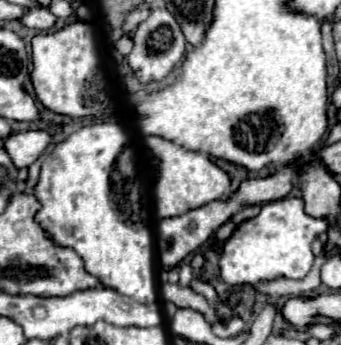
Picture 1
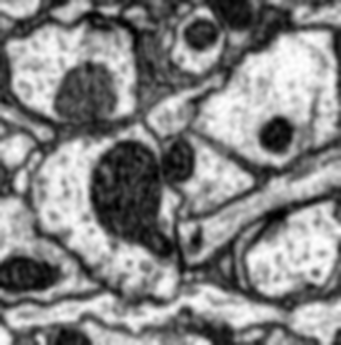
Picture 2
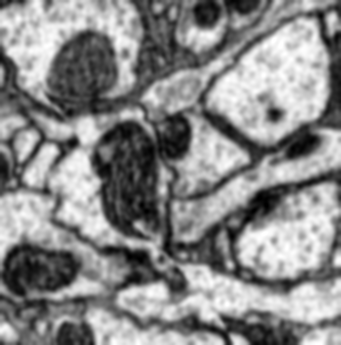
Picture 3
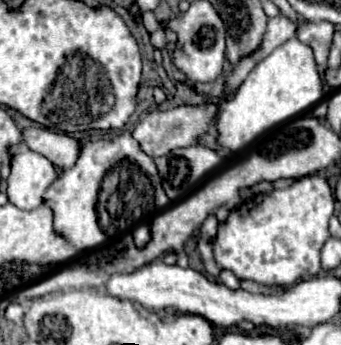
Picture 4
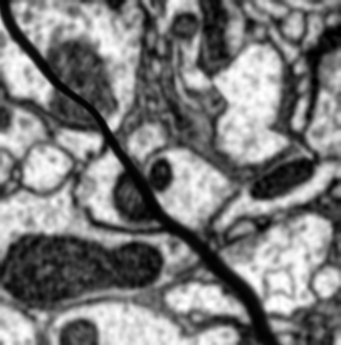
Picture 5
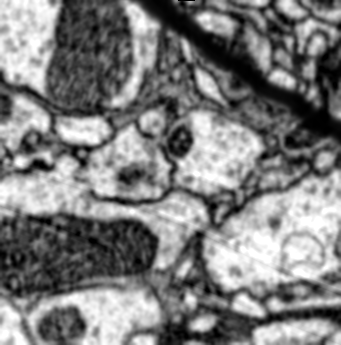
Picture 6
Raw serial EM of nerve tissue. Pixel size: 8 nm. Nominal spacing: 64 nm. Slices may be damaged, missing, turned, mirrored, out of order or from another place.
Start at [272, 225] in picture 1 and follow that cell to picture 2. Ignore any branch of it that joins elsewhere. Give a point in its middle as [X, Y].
[300, 250]

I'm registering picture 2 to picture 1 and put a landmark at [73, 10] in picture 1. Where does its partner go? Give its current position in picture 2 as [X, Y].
[53, 19]

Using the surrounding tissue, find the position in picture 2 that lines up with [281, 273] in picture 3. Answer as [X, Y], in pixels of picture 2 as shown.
[285, 292]

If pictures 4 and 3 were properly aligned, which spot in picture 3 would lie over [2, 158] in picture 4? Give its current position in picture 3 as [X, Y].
[17, 143]

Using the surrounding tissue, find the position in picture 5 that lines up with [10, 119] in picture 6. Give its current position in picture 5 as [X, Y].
[15, 131]

